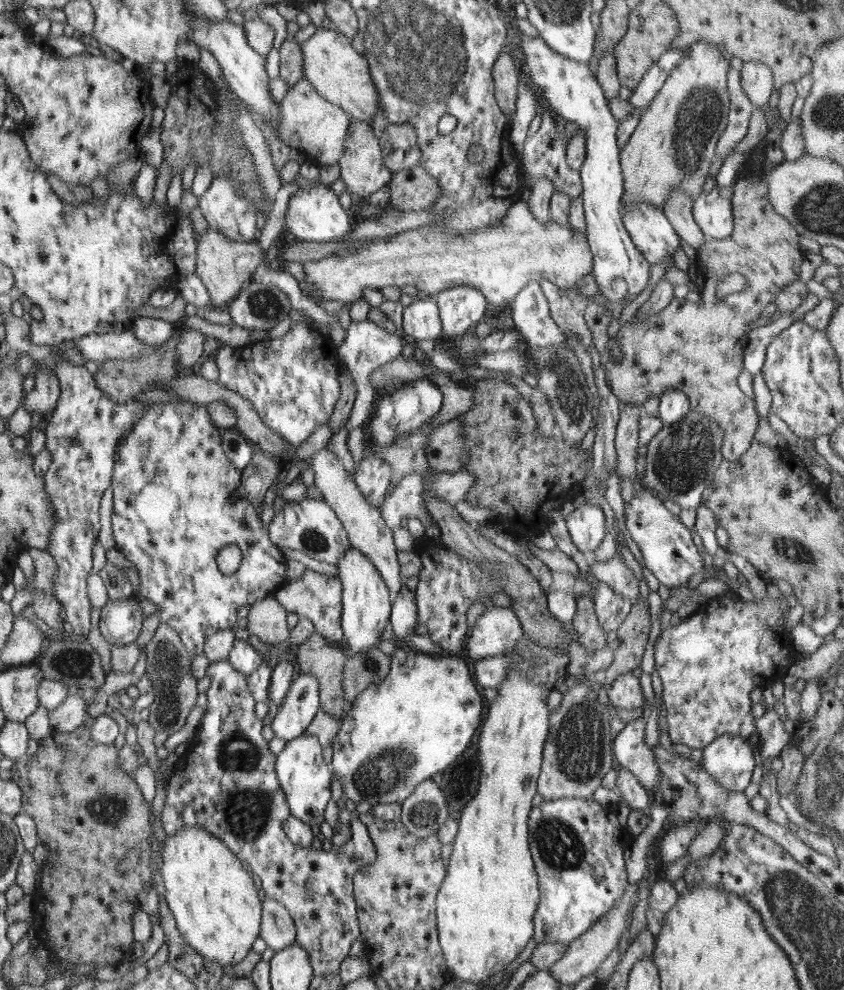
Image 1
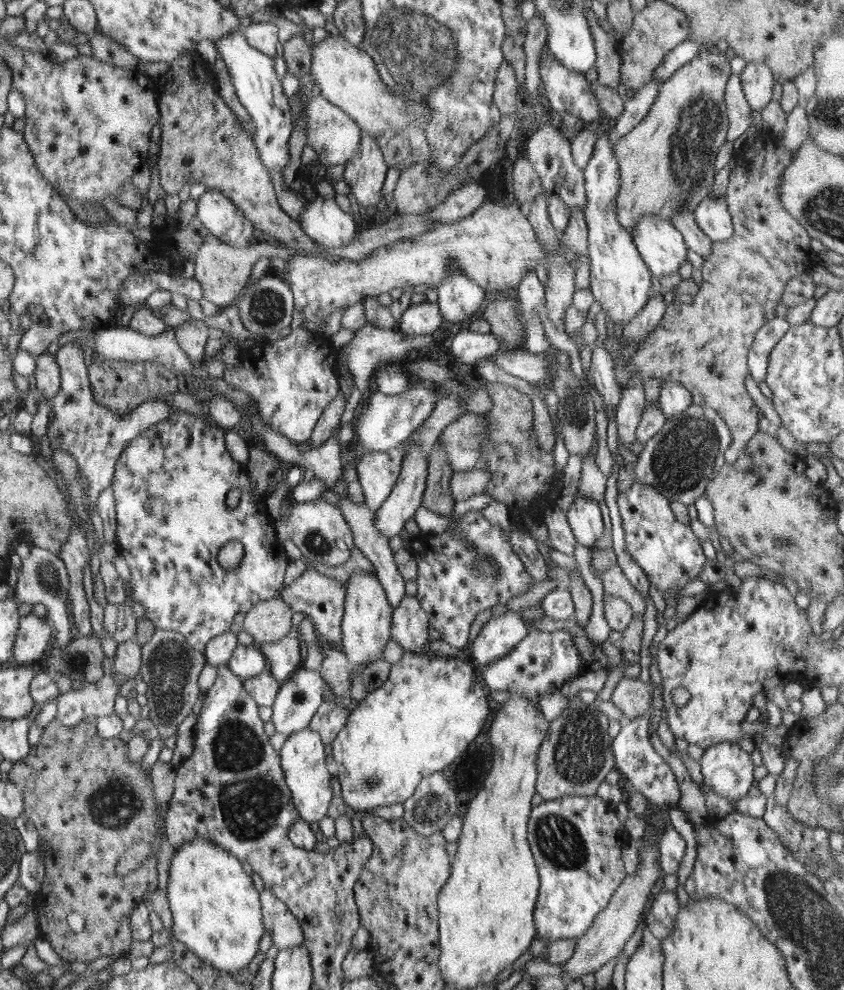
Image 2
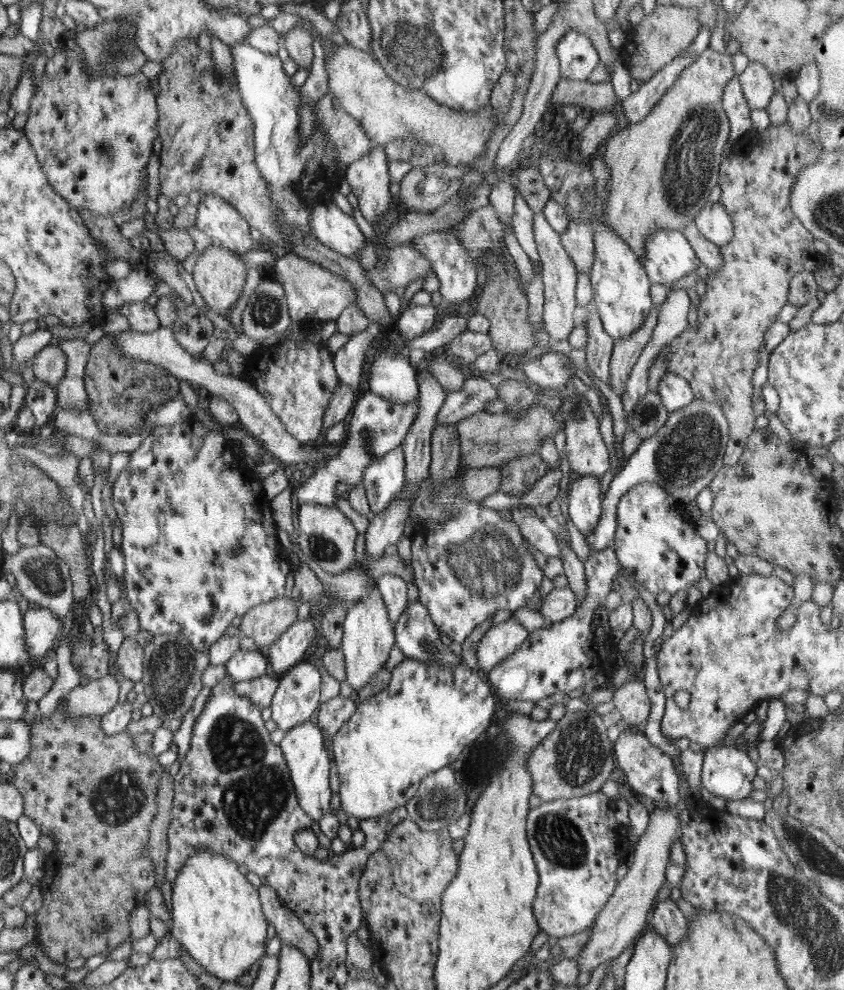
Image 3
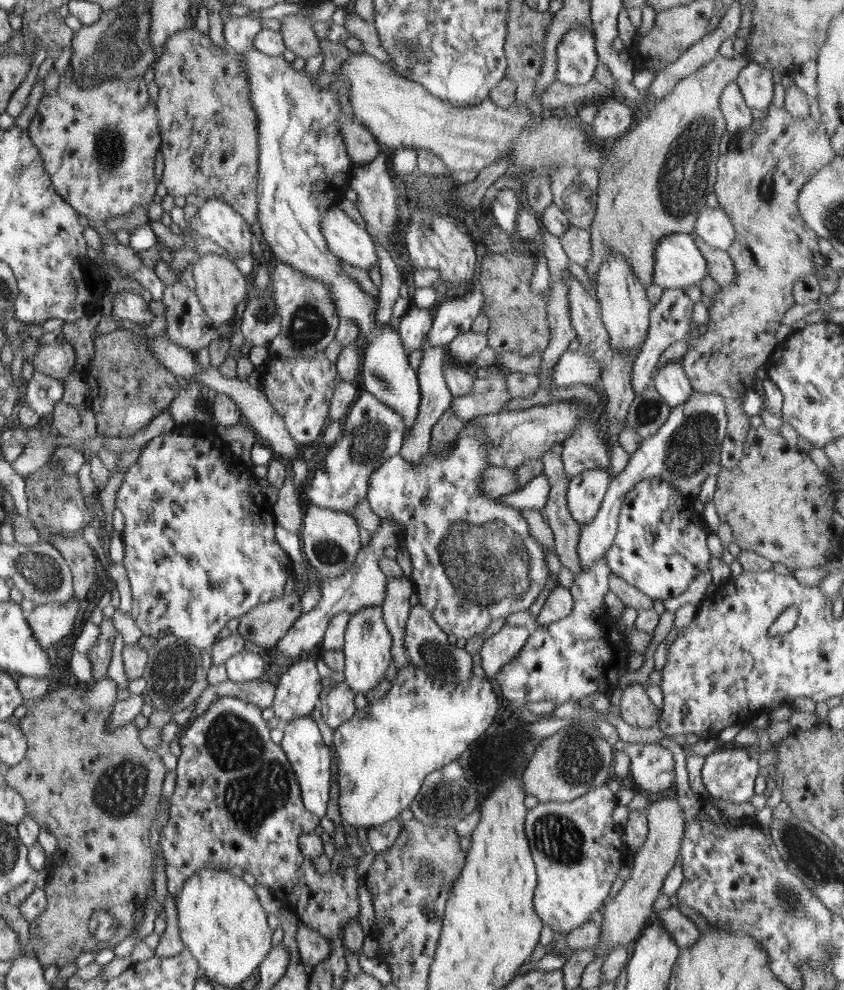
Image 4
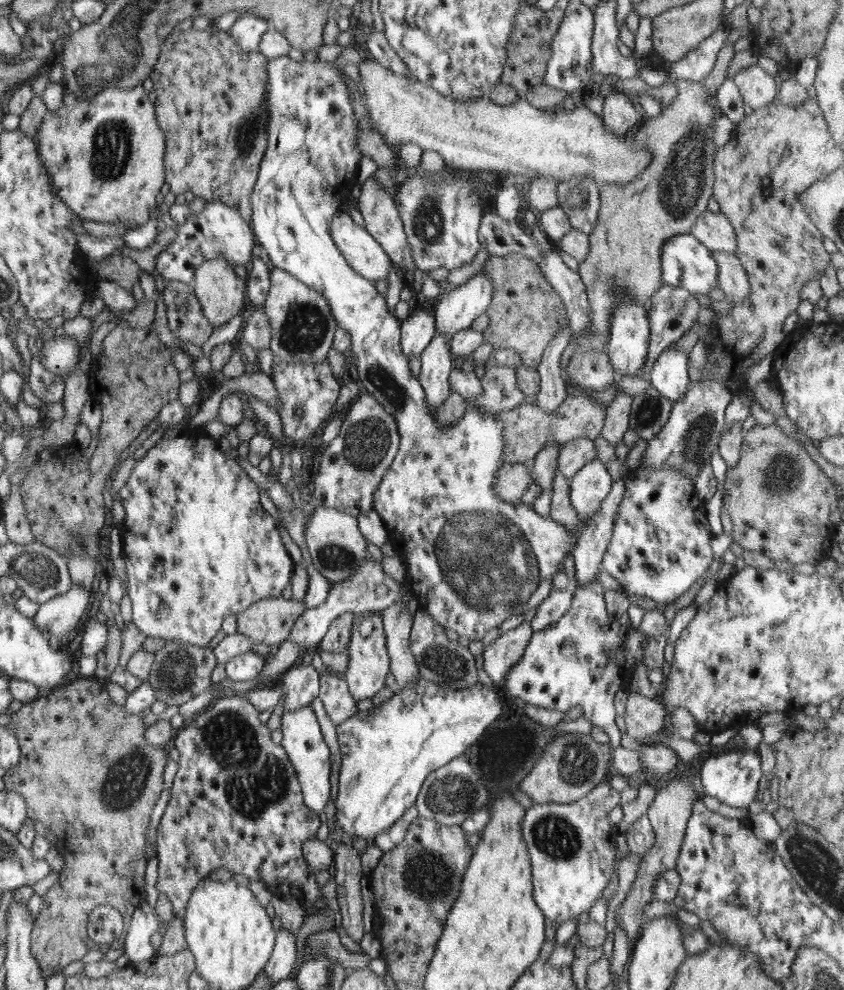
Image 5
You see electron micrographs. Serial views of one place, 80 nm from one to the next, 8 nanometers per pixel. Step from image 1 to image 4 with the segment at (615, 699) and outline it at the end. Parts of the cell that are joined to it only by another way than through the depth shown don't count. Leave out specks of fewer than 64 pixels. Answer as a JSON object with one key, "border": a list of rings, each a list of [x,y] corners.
{"border":[[[633,683],[623,689],[620,701],[622,720],[634,728],[650,729],[658,724],[656,706],[645,691],[646,685]]]}

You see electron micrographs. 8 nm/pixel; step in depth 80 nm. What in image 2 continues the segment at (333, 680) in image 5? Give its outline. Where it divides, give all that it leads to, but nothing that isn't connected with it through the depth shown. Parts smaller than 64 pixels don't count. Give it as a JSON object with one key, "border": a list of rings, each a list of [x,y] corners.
{"border":[[[334,700],[324,701],[312,718],[308,728],[318,732],[322,736],[322,741],[330,746],[337,739],[337,735],[342,728],[345,728],[351,706],[352,703],[348,701],[344,703],[336,703]]]}

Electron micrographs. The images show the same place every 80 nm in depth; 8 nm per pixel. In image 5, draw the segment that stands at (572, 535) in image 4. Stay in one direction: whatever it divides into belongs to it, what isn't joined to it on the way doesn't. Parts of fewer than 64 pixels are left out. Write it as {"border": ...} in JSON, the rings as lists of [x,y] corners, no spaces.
{"border":[[[555,468],[555,477],[552,485],[553,492],[551,493],[551,509],[548,517],[566,527],[574,536],[581,524],[570,500],[569,483],[570,479],[566,478],[562,472]]]}

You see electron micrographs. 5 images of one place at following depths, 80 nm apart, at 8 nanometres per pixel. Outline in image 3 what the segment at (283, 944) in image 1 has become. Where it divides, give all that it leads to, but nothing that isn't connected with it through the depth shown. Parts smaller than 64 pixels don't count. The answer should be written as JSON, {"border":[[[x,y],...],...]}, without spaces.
{"border":[[[268,885],[260,886],[260,902],[266,920],[274,925],[282,944],[292,944],[301,949],[312,962],[317,957],[320,945],[313,932],[302,921],[291,915],[288,907],[278,898],[277,892]]]}

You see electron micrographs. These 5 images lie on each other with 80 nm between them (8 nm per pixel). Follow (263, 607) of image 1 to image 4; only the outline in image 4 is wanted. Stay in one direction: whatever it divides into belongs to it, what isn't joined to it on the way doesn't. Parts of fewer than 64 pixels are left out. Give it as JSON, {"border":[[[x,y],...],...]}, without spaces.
{"border":[[[296,592],[257,604],[240,617],[237,632],[263,649],[276,646],[300,618],[303,608]]]}

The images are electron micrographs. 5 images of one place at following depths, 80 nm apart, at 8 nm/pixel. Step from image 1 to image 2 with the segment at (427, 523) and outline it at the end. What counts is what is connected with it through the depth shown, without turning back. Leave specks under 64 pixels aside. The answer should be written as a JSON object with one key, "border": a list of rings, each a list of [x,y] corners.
{"border":[[[412,447],[403,460],[401,474],[394,485],[390,496],[382,503],[382,506],[374,513],[374,524],[381,534],[385,534],[390,540],[399,536],[400,530],[410,518],[415,516],[416,511],[422,506],[423,494],[426,488],[429,459],[427,452],[422,447]]]}

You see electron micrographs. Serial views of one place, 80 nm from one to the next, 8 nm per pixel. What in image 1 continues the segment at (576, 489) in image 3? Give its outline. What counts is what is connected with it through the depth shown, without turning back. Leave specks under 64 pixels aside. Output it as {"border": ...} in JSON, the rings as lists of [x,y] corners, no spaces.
{"border":[[[582,503],[575,509],[565,518],[570,538],[583,554],[595,551],[607,533],[603,511],[590,503]]]}

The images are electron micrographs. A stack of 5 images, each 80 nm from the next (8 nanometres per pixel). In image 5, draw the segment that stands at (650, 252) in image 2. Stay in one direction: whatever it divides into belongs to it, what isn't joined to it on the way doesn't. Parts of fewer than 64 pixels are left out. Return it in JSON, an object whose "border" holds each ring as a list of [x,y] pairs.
{"border":[[[690,233],[680,234],[666,240],[662,246],[662,255],[660,255],[660,264],[662,268],[662,285],[668,284],[675,287],[685,288],[691,294],[709,295],[714,288],[718,288],[718,266],[716,260],[712,258],[712,251],[703,246]]]}

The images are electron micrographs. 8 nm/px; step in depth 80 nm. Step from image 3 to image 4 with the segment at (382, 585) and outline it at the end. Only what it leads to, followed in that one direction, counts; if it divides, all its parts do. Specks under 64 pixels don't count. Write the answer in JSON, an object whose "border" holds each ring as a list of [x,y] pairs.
{"border":[[[391,578],[387,584],[387,595],[381,607],[384,609],[385,624],[392,637],[392,656],[394,656],[397,671],[411,664],[411,658],[406,652],[404,643],[405,624],[411,611],[410,595],[414,584],[407,578]]]}

